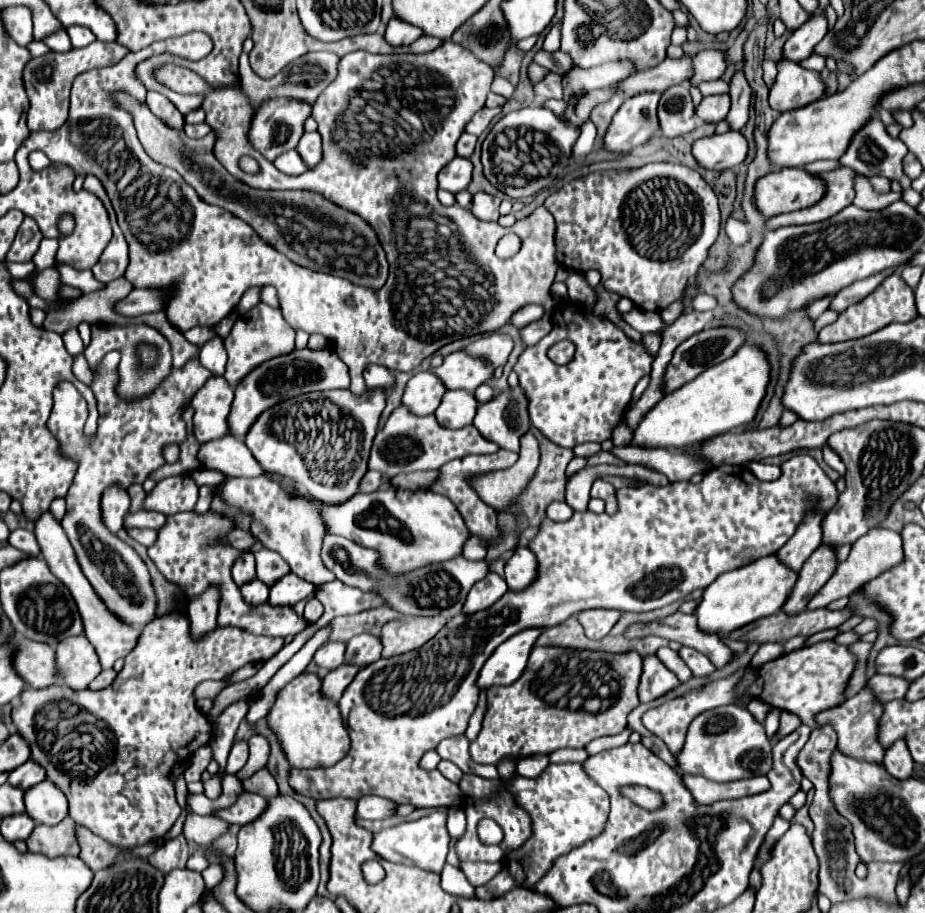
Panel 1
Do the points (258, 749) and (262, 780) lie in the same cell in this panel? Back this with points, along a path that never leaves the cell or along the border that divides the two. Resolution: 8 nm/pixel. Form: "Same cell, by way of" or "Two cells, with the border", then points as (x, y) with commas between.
Two cells, with the border (241, 781), (249, 779), (259, 769), (266, 768)

